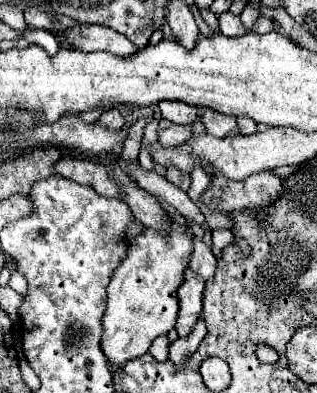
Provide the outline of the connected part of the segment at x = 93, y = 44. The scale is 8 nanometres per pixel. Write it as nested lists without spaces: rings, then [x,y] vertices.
[[[77,25],[73,29],[67,29],[65,39],[81,51],[111,51],[117,57],[129,57],[139,51],[135,43],[131,43],[127,37],[115,33],[109,27],[101,25]]]

